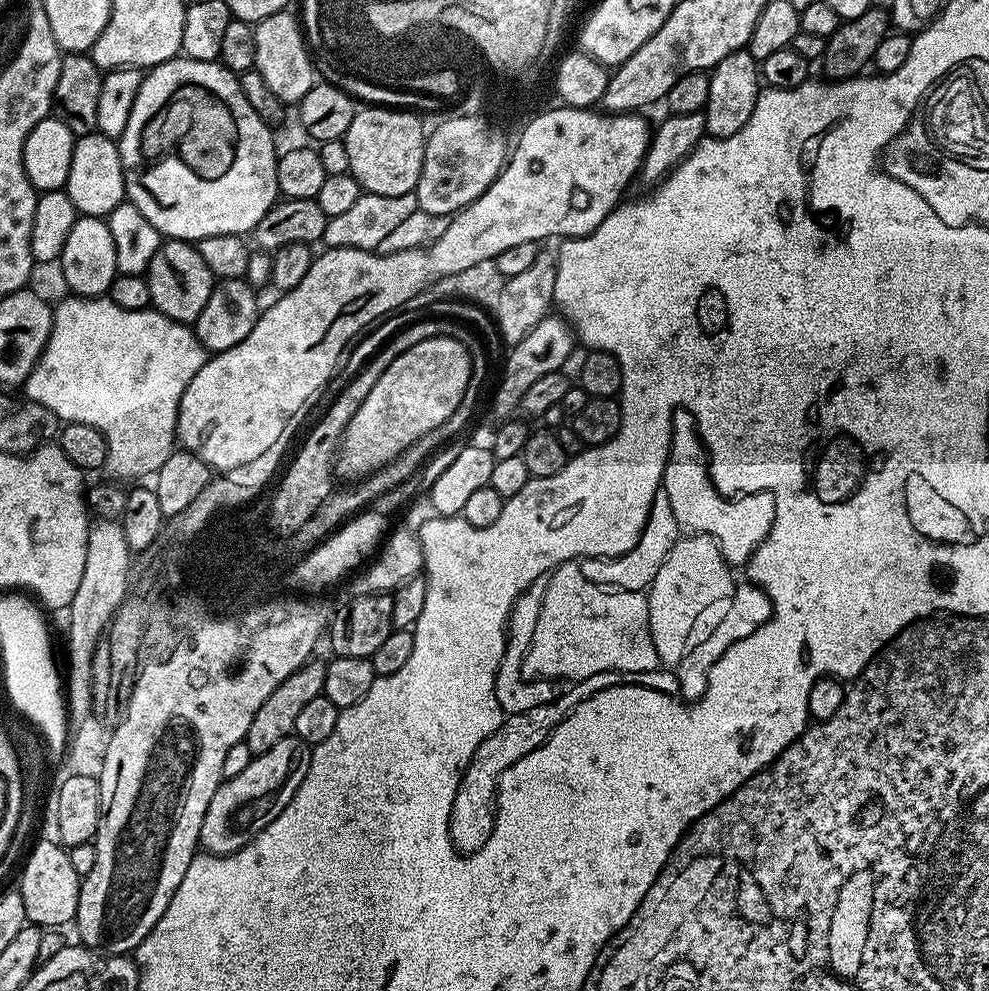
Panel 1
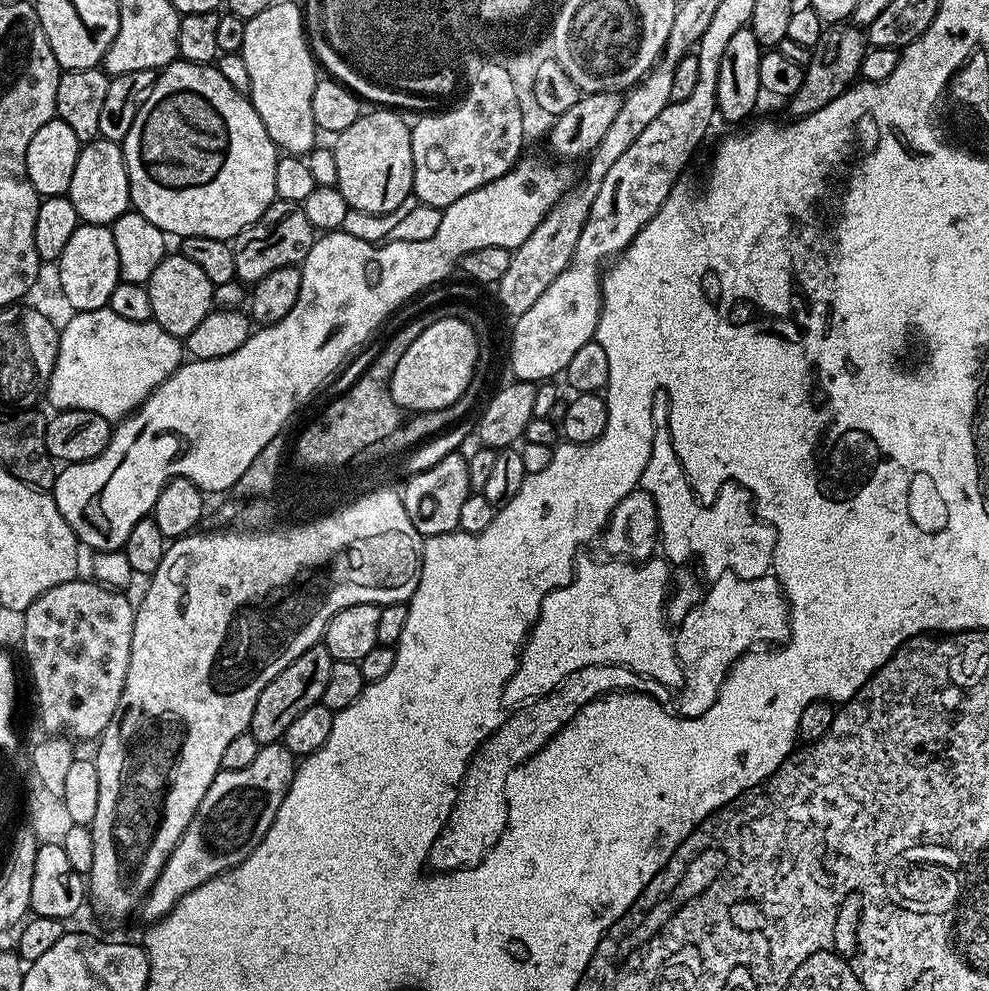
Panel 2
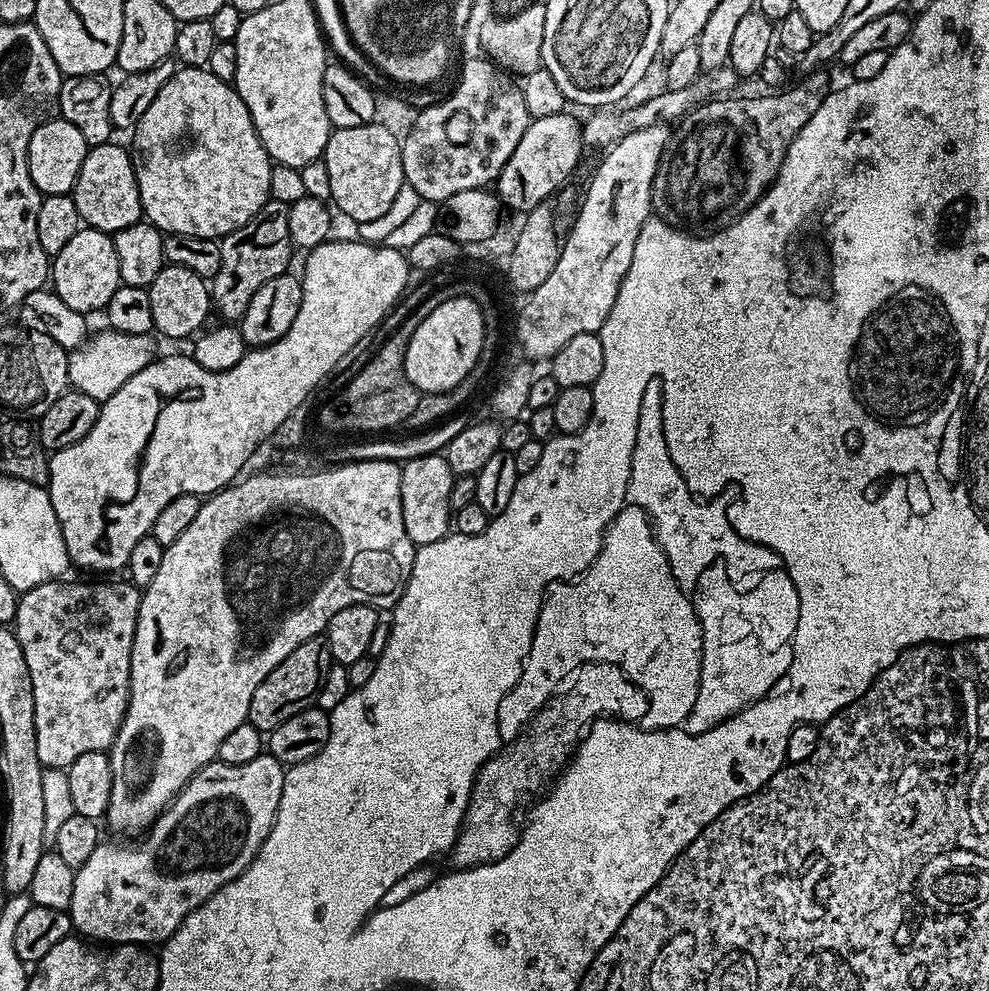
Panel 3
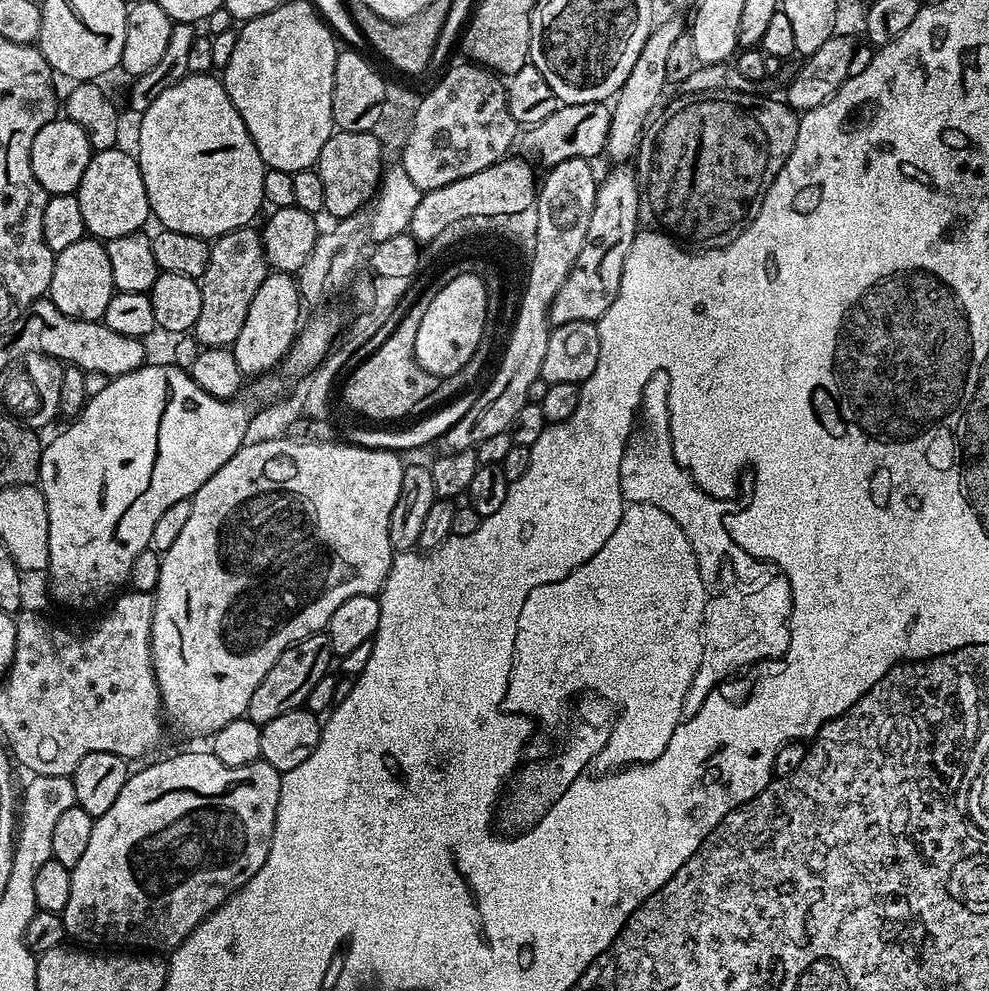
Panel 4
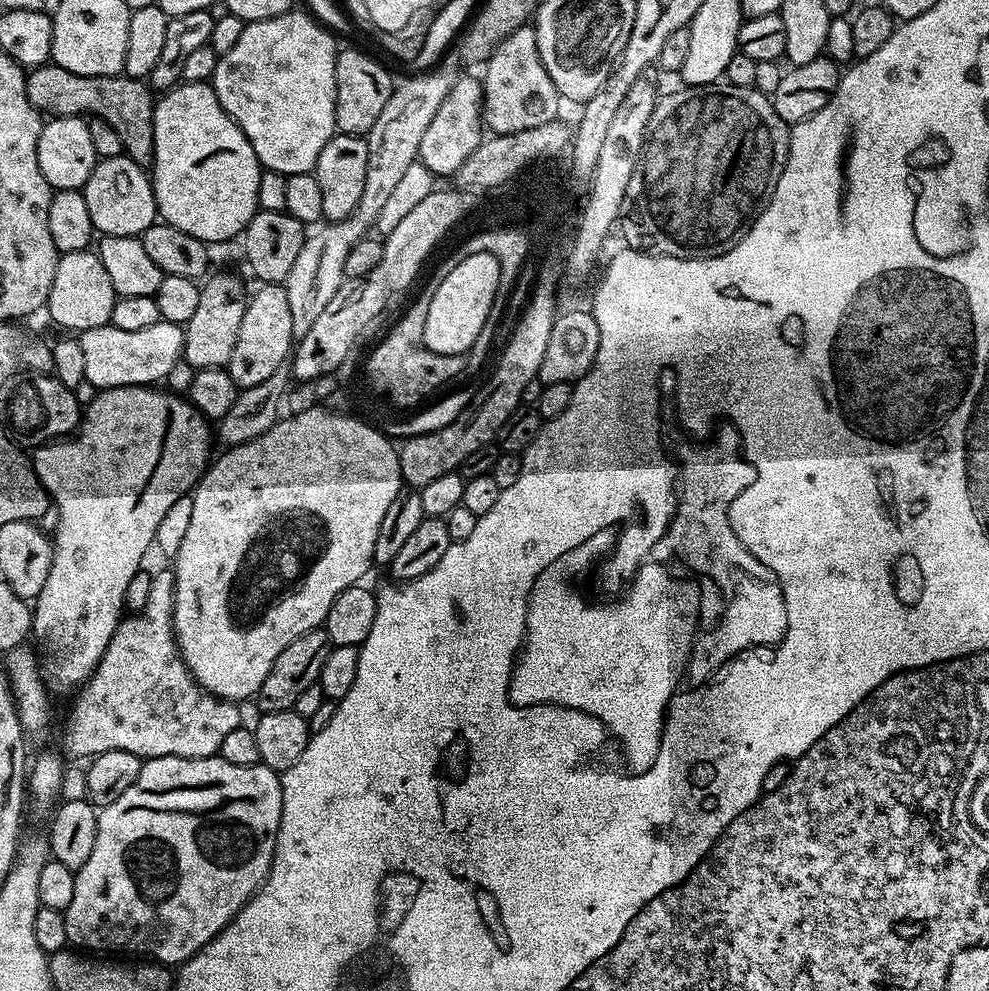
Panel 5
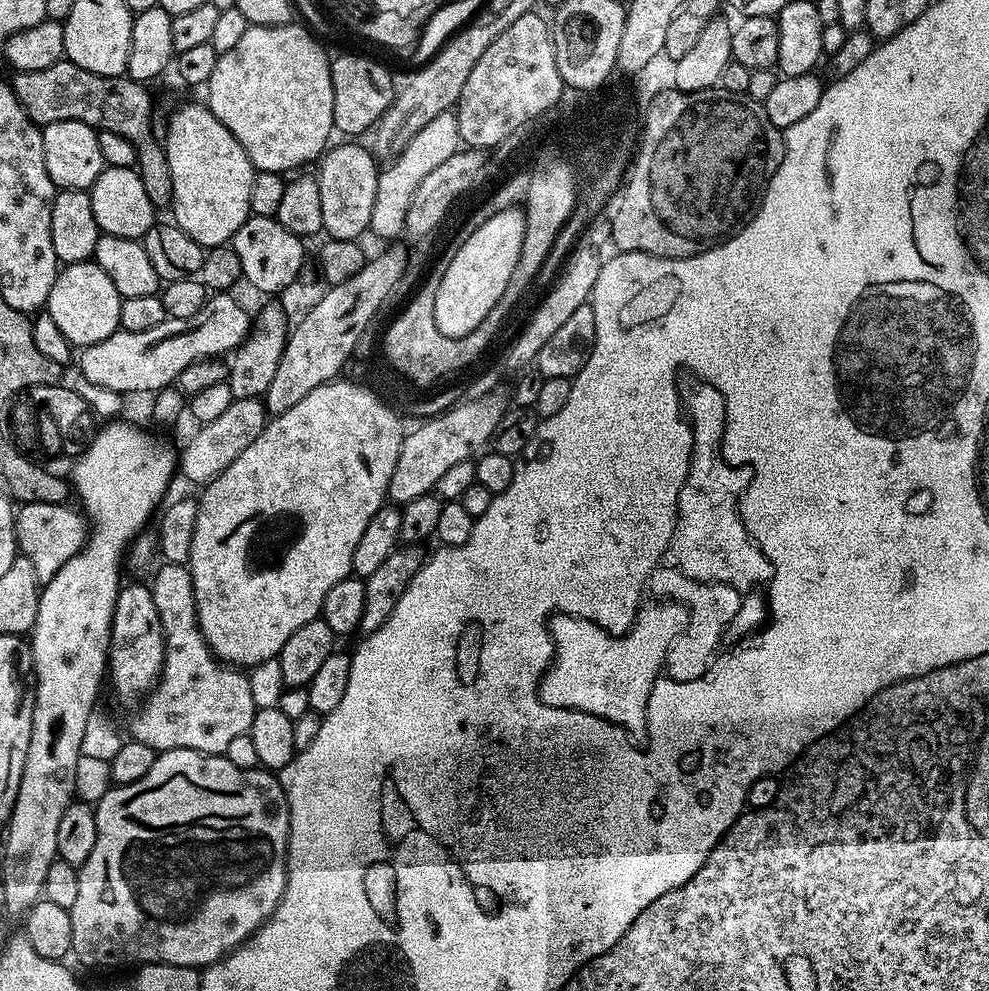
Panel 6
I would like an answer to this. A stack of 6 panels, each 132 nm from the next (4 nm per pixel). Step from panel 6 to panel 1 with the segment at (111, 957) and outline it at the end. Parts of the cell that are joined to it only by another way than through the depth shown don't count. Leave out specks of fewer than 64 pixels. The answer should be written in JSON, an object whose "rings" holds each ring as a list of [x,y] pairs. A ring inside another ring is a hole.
{"rings":[[[294,734],[282,738],[282,742],[274,742],[266,754],[253,756],[242,774],[221,782],[214,798],[210,798],[206,818],[202,818],[199,847],[213,856],[229,856],[251,842],[294,798],[302,778],[306,778],[311,757],[309,745]]]}

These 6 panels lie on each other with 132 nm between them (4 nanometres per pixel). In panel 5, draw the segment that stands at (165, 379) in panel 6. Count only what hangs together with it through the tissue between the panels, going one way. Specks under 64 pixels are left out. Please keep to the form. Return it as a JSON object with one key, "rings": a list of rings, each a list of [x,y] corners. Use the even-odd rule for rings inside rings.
{"rings":[[[161,320],[160,323],[154,326],[146,326],[146,330],[118,330],[111,326],[105,326],[102,328],[91,328],[85,332],[79,333],[78,339],[82,346],[82,355],[86,357],[86,374],[84,378],[89,380],[97,390],[103,390],[105,388],[125,388],[126,386],[134,386],[135,384],[141,386],[156,386],[164,381],[166,374],[170,374],[171,368],[182,359],[184,355],[184,330],[179,324],[171,324],[165,320]]]}

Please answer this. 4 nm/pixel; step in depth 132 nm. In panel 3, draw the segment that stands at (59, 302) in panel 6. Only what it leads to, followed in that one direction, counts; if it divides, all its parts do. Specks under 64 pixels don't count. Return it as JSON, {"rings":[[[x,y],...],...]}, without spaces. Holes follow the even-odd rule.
{"rings":[[[81,226],[58,250],[58,254],[50,260],[50,284],[70,306],[70,310],[78,310],[85,314],[91,314],[99,310],[107,309],[110,298],[114,298],[114,290],[121,286],[118,274],[118,254],[114,254],[114,242],[107,232],[99,232],[97,228]]]}

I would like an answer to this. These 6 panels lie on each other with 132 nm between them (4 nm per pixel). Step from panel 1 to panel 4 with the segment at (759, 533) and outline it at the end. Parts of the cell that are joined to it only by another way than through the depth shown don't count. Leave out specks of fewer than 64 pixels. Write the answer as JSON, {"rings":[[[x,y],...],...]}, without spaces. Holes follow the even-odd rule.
{"rings":[[[663,374],[652,376],[650,382],[646,382],[646,386],[642,390],[642,398],[640,399],[638,409],[638,428],[640,424],[640,433],[637,436],[635,433],[629,439],[620,463],[621,496],[624,497],[628,504],[653,504],[658,506],[662,510],[666,510],[666,514],[670,514],[670,518],[674,518],[674,522],[678,522],[678,526],[682,526],[682,530],[686,534],[686,538],[696,555],[696,564],[700,567],[700,577],[705,582],[720,579],[736,580],[732,582],[752,582],[755,580],[763,582],[767,580],[769,576],[773,575],[773,565],[767,559],[757,558],[749,549],[748,553],[746,549],[739,548],[736,545],[739,543],[726,530],[724,525],[724,512],[722,511],[721,501],[713,500],[711,496],[707,496],[700,489],[700,485],[693,482],[688,477],[688,474],[682,470],[682,466],[678,466],[678,462],[674,458],[672,439],[670,438],[670,418],[668,417],[669,390],[670,378]]]}

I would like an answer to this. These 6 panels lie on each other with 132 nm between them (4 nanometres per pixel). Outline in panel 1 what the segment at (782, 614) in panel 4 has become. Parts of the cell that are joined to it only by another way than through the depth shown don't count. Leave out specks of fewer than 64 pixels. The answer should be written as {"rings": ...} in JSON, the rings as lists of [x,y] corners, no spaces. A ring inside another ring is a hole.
{"rings":[[[751,582],[743,583],[737,583],[733,587],[731,596],[723,605],[723,608],[725,607],[724,613],[721,614],[720,621],[713,626],[712,633],[705,640],[698,641],[699,639],[697,639],[689,647],[688,652],[682,658],[682,662],[675,665],[676,677],[680,679],[678,696],[681,701],[700,700],[708,685],[708,675],[714,666],[714,662],[718,662],[718,658],[722,658],[722,654],[726,654],[726,650],[730,650],[730,646],[734,646],[734,642],[754,634],[754,630],[761,628],[771,618],[772,603],[770,598],[755,584]]]}

